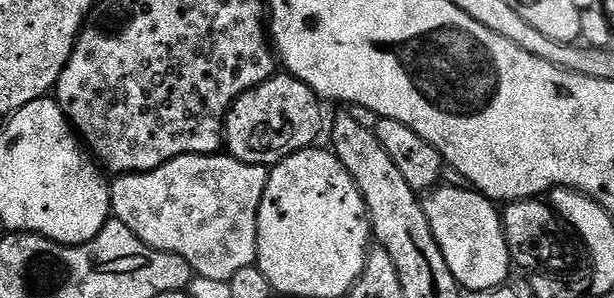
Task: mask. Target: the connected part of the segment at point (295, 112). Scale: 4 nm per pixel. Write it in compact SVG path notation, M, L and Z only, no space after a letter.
M274 74L258 88L247 90L225 113L223 144L228 155L244 164L272 166L294 150L312 148L321 132L322 101L303 82L288 74Z

